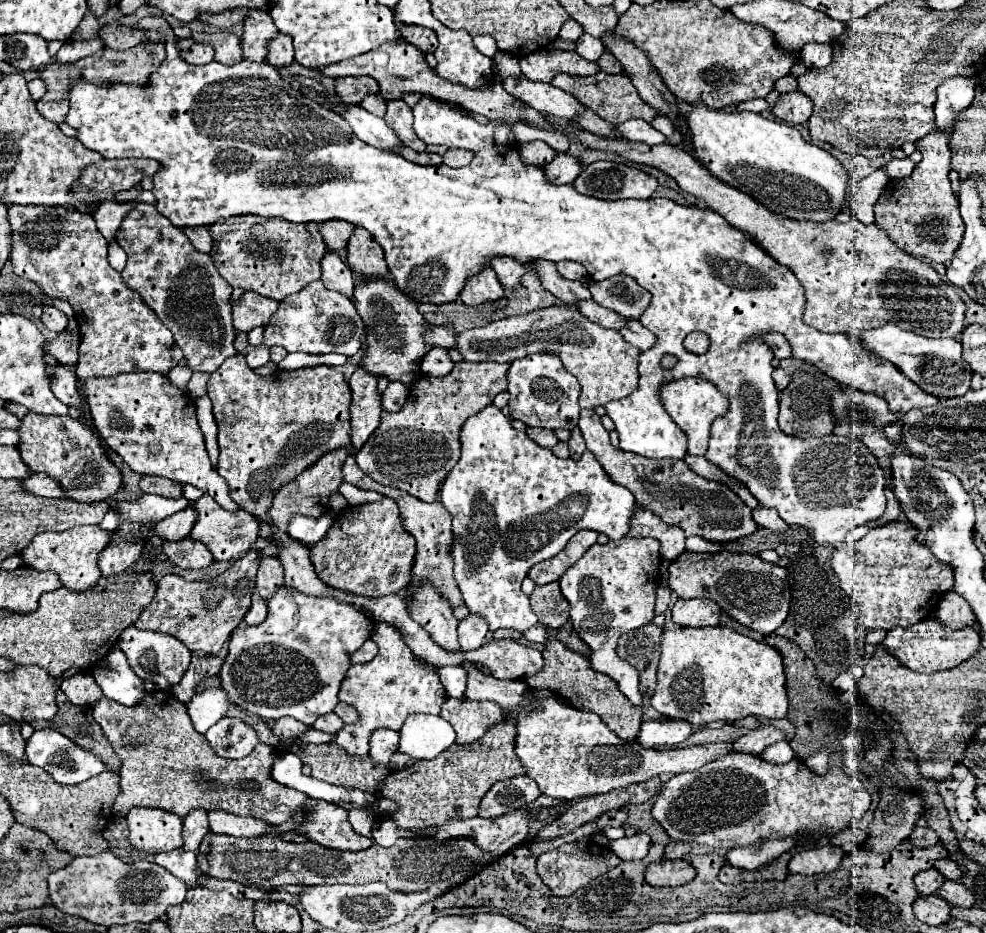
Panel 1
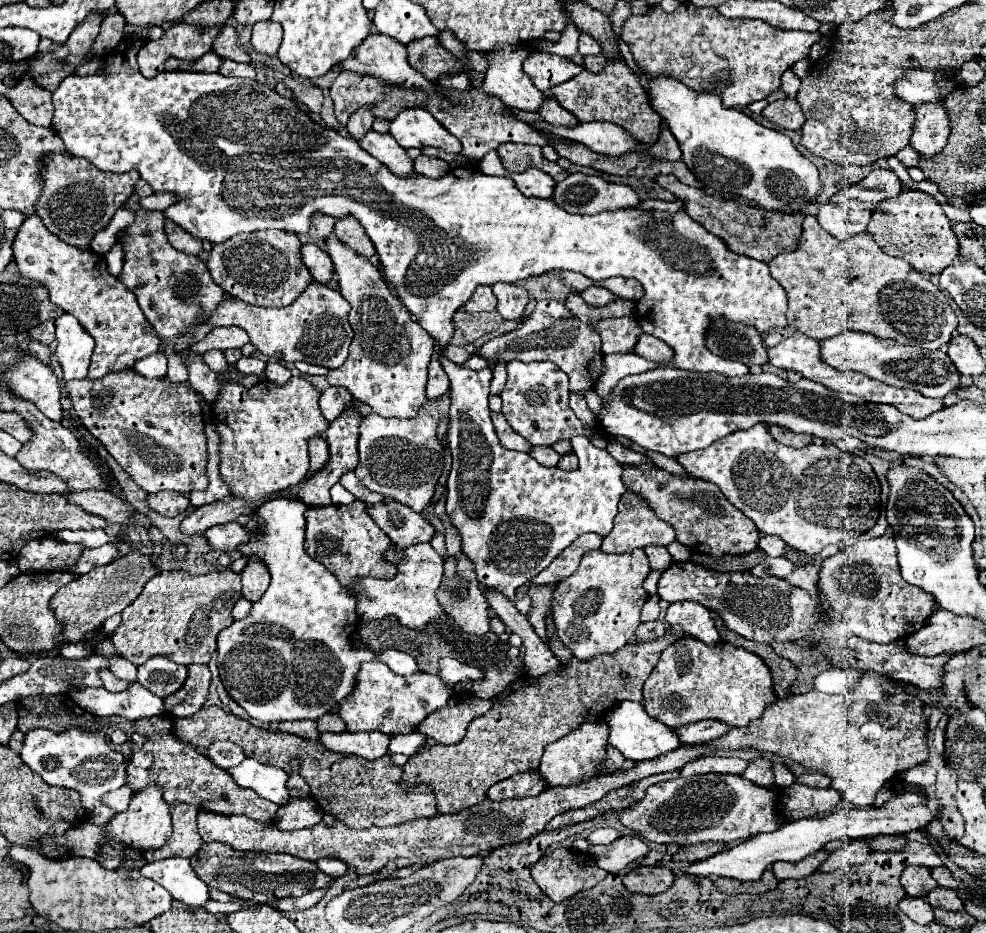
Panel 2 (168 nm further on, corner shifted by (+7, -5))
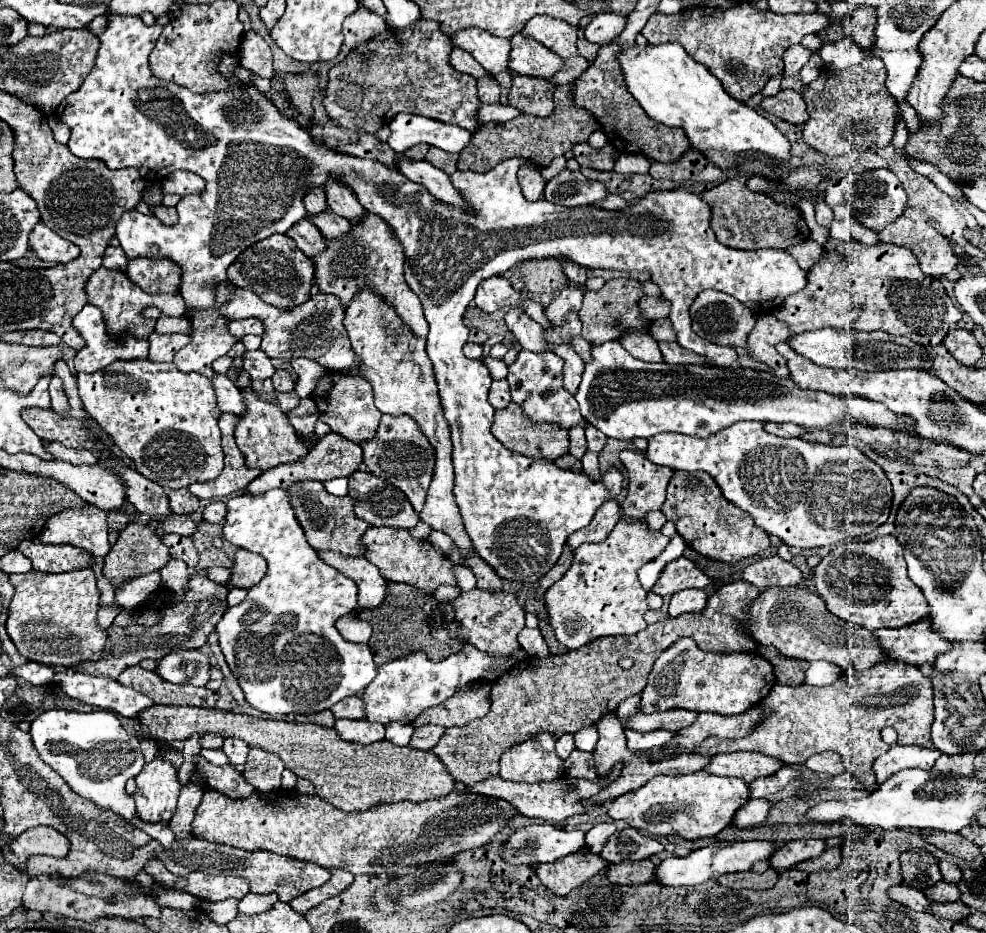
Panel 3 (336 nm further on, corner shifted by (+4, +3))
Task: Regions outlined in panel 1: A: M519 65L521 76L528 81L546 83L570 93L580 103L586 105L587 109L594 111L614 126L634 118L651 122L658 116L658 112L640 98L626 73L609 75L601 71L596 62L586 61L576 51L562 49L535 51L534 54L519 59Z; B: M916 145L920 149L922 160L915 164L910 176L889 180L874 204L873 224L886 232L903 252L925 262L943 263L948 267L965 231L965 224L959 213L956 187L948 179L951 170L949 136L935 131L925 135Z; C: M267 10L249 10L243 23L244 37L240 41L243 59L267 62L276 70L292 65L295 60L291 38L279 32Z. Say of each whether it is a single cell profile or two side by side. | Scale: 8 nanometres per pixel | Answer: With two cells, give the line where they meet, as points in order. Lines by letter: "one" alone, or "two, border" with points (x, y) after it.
A: two, border (600, 70), (587, 76), (578, 76), (560, 71), (549, 80), (549, 83)
B: one
C: two, border (279, 32), (267, 45), (265, 61)

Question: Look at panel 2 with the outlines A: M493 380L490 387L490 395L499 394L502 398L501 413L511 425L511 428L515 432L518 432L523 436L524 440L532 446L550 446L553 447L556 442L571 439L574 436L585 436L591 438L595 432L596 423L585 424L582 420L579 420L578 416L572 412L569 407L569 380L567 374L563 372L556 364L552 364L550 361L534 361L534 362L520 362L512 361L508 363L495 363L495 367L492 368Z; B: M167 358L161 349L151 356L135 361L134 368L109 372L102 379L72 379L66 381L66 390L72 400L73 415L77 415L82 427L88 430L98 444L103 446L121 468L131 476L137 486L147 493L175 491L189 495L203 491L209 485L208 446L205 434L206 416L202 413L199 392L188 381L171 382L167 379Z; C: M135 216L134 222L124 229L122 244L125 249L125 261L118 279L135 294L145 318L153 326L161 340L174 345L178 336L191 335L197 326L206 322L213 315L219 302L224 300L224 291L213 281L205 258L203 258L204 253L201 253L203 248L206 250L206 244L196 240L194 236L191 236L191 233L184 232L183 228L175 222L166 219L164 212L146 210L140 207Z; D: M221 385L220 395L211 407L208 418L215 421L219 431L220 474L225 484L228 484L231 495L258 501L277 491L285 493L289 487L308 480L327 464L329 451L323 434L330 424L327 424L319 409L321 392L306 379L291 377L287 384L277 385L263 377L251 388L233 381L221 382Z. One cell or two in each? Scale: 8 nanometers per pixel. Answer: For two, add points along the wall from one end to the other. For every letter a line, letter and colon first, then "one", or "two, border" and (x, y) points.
A: two, border (506, 363), (507, 379), (500, 394)
B: two, border (134, 368), (137, 372), (149, 378), (166, 377)
C: two, border (166, 219), (163, 222), (163, 230), (170, 245), (184, 253), (202, 256)
D: two, border (322, 436), (319, 434), (312, 435), (306, 441), (308, 466), (304, 479)

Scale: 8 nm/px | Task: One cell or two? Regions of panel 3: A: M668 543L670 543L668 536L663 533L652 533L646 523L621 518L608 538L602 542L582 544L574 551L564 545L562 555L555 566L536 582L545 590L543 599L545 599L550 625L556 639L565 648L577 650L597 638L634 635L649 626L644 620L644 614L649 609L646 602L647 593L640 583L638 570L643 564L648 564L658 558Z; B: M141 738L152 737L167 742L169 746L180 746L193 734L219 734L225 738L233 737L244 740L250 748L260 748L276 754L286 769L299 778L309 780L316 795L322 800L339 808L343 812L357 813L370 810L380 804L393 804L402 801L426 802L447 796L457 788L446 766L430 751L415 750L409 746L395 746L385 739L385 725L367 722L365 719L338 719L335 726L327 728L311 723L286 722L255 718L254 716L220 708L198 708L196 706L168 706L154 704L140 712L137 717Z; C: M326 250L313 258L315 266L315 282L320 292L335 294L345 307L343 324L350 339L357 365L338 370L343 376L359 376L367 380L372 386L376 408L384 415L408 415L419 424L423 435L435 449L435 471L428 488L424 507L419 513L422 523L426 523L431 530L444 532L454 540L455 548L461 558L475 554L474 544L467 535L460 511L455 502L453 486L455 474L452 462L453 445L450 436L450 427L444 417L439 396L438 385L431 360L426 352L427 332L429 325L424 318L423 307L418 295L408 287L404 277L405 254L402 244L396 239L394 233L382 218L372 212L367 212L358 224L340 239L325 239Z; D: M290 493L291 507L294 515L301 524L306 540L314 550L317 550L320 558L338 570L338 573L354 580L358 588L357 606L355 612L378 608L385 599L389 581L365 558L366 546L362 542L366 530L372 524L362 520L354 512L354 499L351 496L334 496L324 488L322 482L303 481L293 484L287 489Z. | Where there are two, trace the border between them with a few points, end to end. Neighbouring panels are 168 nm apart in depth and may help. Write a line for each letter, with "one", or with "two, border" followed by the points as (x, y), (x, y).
A: two, border (573, 551), (569, 568), (545, 591)
B: two, border (332, 727), (343, 739), (362, 745), (384, 739)
C: two, border (347, 307), (362, 287), (369, 286), (390, 304), (417, 335), (425, 337)
D: two, border (318, 552), (329, 550), (338, 551), (344, 555), (364, 557)

